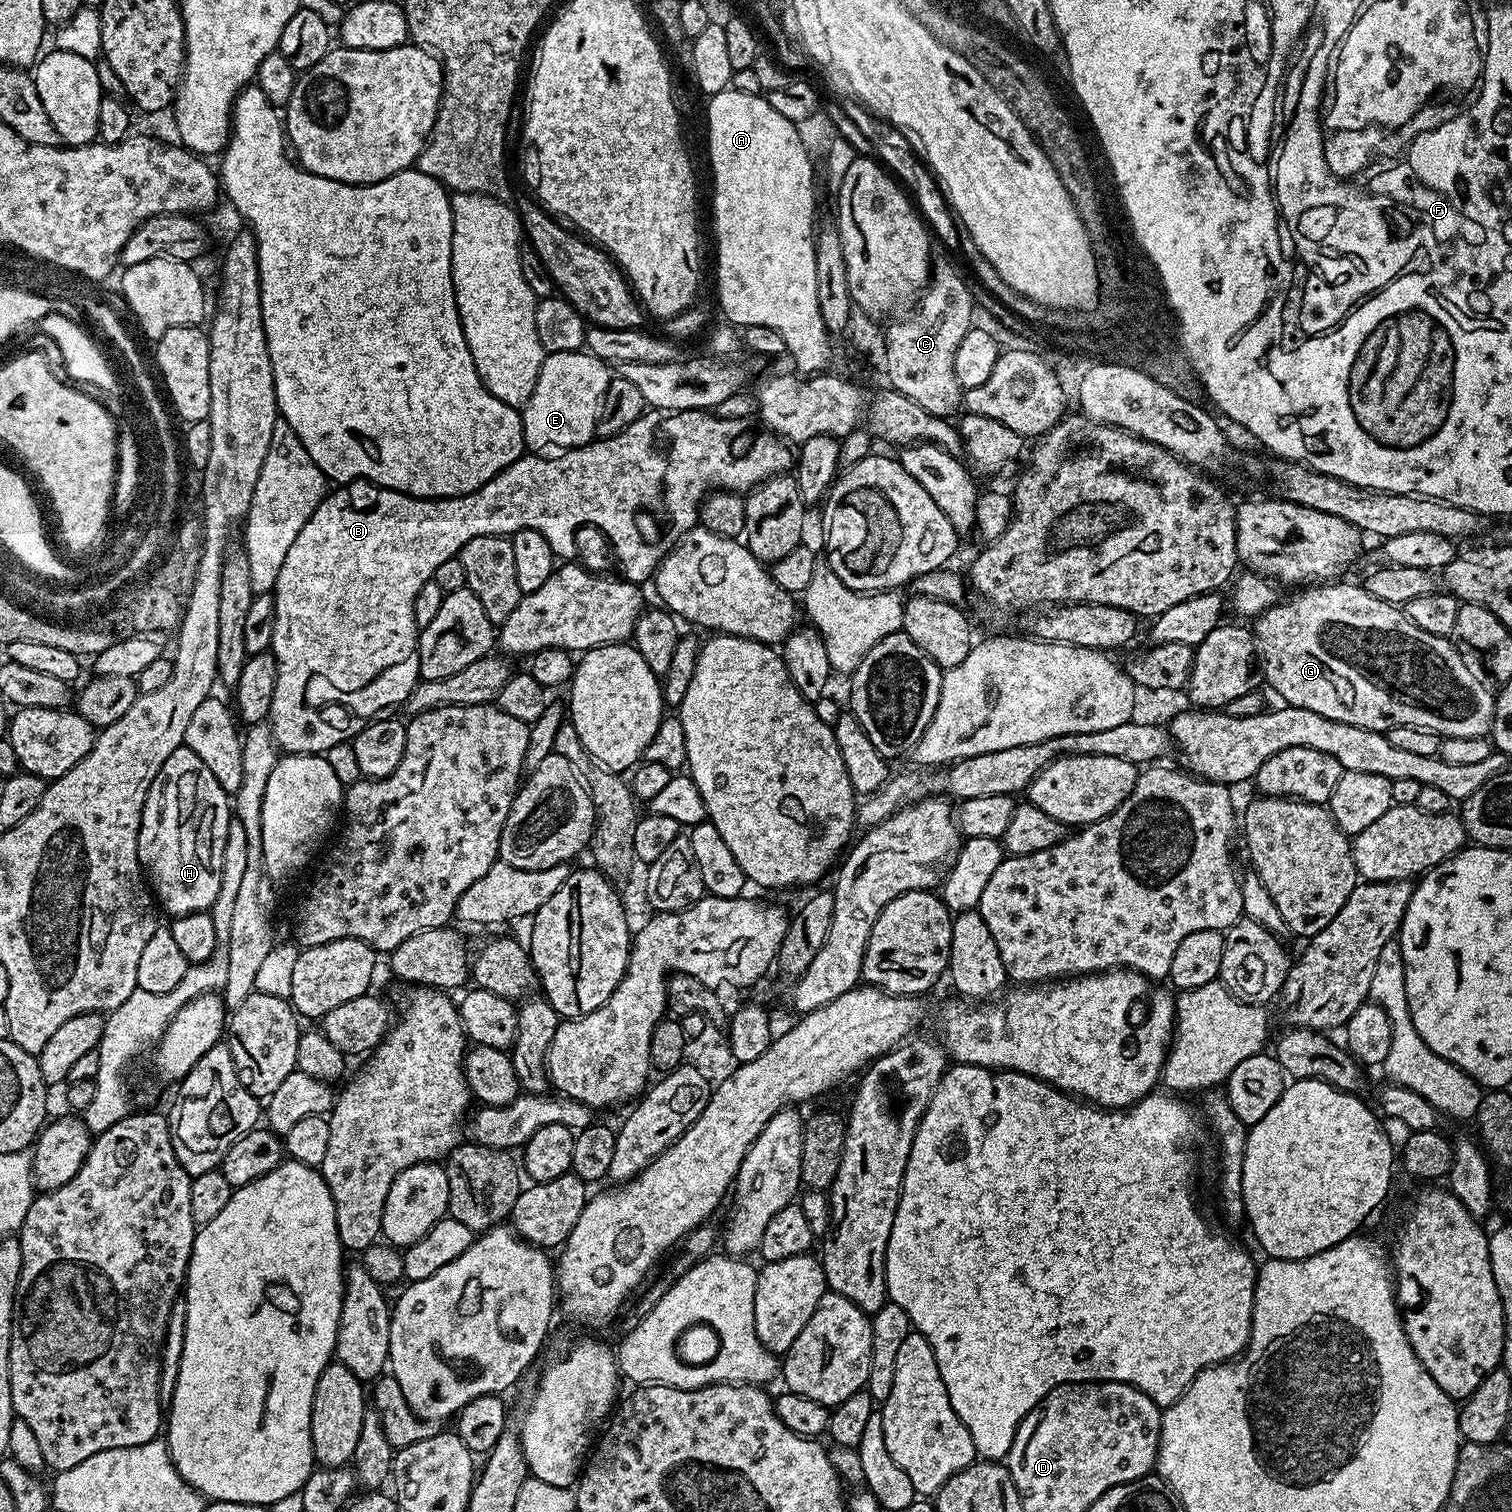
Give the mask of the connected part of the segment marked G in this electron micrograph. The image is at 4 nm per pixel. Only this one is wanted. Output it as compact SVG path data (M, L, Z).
M1328 582L1323 586L1308 586L1293 598L1289 604L1277 602L1259 616L1255 617L1254 639L1262 657L1262 676L1268 679L1268 684L1281 696L1285 705L1302 710L1314 710L1314 714L1322 714L1322 718L1334 718L1334 722L1346 722L1354 726L1362 726L1366 730L1387 733L1398 726L1422 728L1435 732L1447 738L1478 738L1487 737L1492 730L1492 721L1496 718L1496 698L1490 691L1489 685L1479 680L1470 672L1470 667L1461 658L1459 650L1447 636L1426 634L1426 630L1418 630L1410 618L1395 604L1387 604L1374 594L1370 594L1364 586L1356 584L1340 584L1344 582Z

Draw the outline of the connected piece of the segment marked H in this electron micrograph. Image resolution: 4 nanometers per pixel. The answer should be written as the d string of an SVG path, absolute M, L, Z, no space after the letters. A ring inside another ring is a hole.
M180 747L162 762L162 770L154 778L146 794L140 819L138 858L140 867L150 881L155 899L169 912L169 917L185 916L194 912L207 912L218 897L222 881L223 850L226 849L227 826L230 819L230 796L224 792L209 767L194 751Z

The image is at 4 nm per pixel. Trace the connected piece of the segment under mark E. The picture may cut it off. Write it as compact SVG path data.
M587 350L578 352L549 352L544 357L534 394L524 404L524 442L533 453L540 454L544 448L567 450L591 444L596 436L596 421L608 383L614 379L608 373L609 365Z

